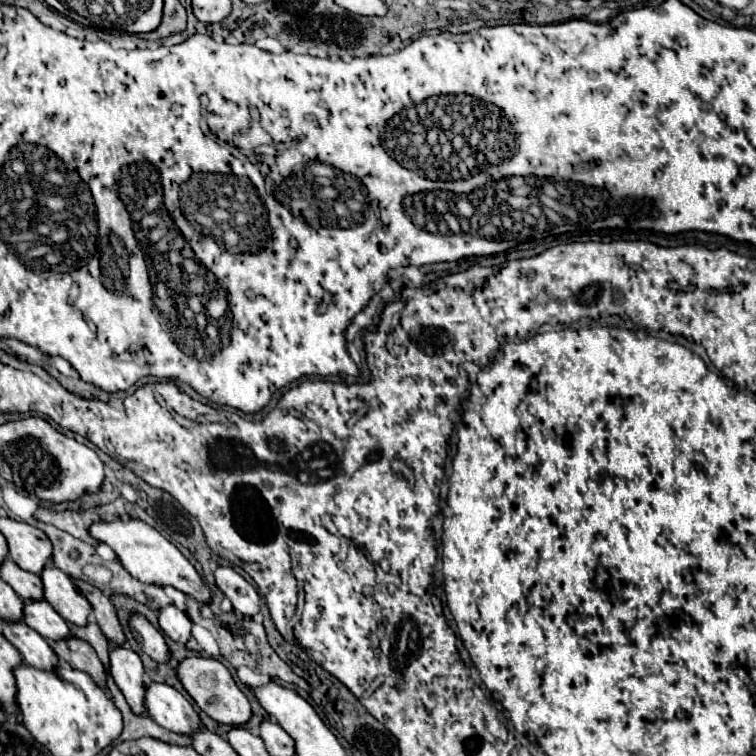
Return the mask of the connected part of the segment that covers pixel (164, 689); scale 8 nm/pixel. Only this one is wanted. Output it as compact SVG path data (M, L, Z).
M145 683L145 709L155 723L175 733L193 735L201 727L199 715L191 703L177 689L165 683Z

